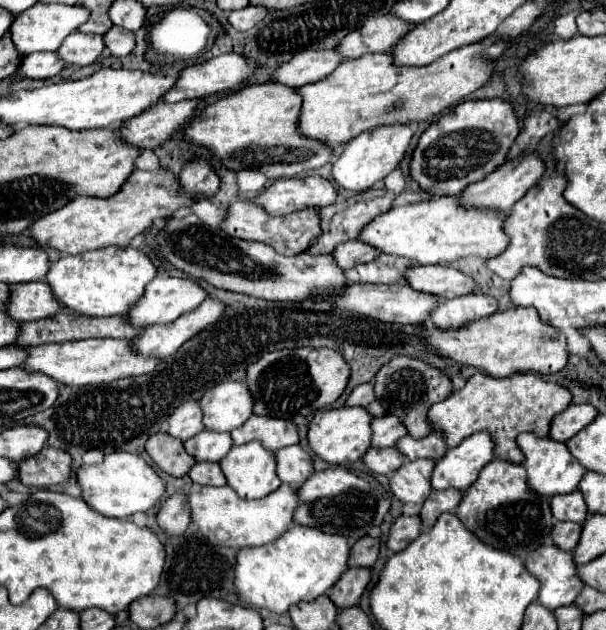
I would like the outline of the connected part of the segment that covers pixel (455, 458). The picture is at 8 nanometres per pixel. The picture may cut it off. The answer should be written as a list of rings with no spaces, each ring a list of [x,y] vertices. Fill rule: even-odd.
[[[474,433],[466,437],[458,447],[448,449],[442,459],[438,459],[432,473],[434,489],[462,489],[466,491],[476,479],[486,463],[494,459],[494,447],[490,433]]]

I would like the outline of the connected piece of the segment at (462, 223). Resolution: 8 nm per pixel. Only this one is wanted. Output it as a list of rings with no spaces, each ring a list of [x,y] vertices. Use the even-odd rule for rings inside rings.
[[[432,197],[414,205],[394,207],[372,219],[356,237],[380,253],[408,257],[418,265],[450,263],[468,255],[496,257],[506,249],[506,233],[502,233],[504,213],[486,209],[466,209],[458,203],[458,197]],[[400,251],[400,253],[392,253]]]

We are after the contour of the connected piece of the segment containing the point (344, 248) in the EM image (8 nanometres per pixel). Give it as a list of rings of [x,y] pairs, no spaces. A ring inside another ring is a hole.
[[[346,241],[346,243],[338,245],[330,255],[334,257],[334,263],[336,263],[340,269],[348,271],[348,269],[352,269],[354,265],[372,261],[378,253],[374,253],[374,249],[366,249],[366,245],[358,245],[356,241]]]

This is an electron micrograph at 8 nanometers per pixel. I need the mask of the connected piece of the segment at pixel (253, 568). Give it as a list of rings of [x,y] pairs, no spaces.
[[[294,525],[274,545],[246,547],[236,559],[236,593],[250,607],[266,607],[274,613],[286,613],[300,601],[312,601],[324,595],[348,569],[350,543],[344,535],[330,535],[314,527]]]

